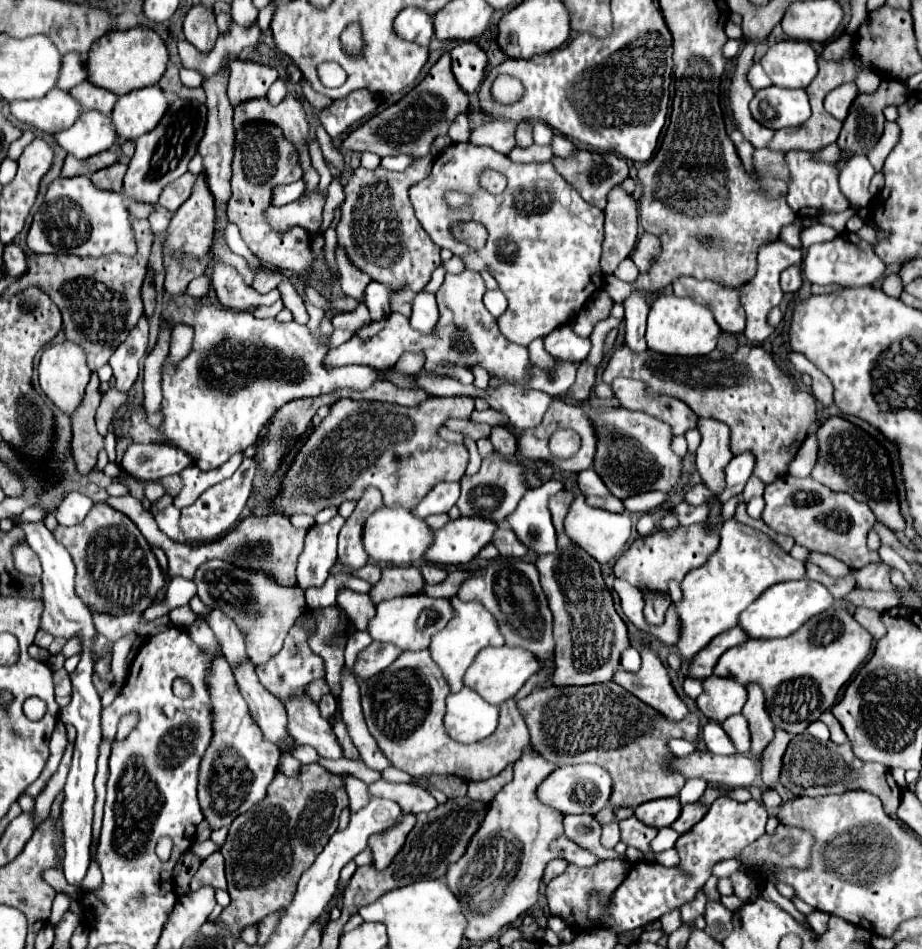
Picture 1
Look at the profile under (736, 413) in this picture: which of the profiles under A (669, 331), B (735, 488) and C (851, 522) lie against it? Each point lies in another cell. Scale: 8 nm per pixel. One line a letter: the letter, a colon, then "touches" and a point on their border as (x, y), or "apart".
A: touches (678, 355)
B: touches (753, 457)
C: touches (776, 479)

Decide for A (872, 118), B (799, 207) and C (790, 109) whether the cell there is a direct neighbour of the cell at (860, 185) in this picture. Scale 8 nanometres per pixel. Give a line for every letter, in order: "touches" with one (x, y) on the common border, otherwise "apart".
A: touches (852, 157)
B: touches (839, 188)
C: apart

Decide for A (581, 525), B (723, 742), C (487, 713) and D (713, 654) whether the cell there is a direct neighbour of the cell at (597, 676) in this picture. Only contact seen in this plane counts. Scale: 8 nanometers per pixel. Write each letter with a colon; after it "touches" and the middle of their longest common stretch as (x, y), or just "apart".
A: touches (572, 541)
B: apart
C: apart
D: apart

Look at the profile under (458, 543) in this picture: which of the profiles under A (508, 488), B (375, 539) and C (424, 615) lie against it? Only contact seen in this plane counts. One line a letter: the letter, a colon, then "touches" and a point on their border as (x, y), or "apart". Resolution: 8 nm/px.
A: touches (480, 517)
B: touches (427, 546)
C: apart

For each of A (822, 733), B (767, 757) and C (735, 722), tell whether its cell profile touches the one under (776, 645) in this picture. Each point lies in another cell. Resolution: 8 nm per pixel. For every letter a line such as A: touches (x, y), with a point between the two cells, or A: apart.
A: touches (811, 722)
B: touches (784, 730)
C: apart

